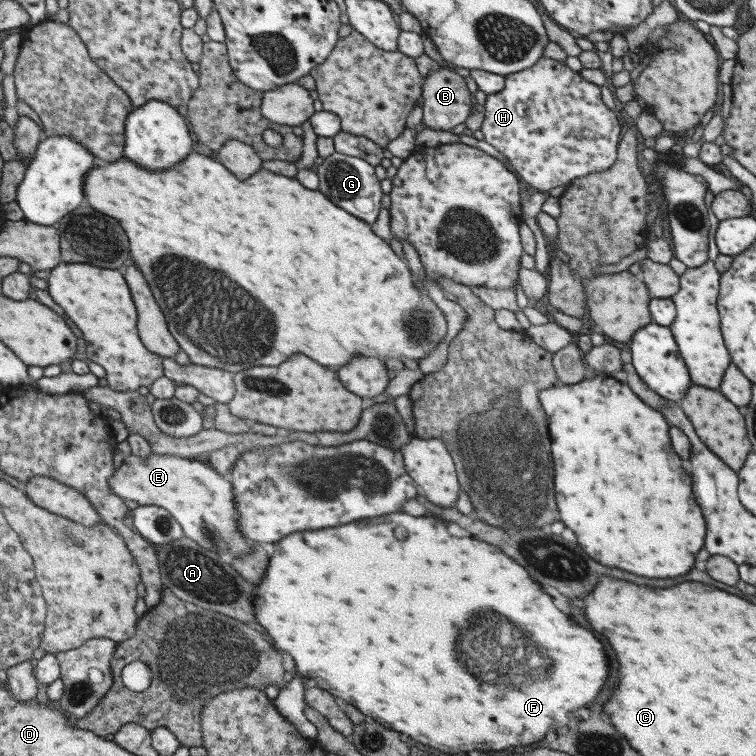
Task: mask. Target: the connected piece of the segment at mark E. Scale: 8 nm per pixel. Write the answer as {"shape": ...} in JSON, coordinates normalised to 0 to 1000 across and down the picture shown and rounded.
{"shape":[[[205,602],[164,603],[163,612],[143,635],[146,649],[163,661],[176,661],[184,669],[212,671],[224,677],[241,698],[245,712],[271,728],[288,733],[303,746],[307,738],[333,728],[332,716],[320,710],[313,696],[307,640],[284,620],[257,607]]]}

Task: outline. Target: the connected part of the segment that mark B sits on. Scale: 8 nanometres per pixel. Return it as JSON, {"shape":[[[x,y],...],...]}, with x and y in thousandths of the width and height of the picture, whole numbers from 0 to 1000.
{"shape":[[[582,89],[557,103],[557,163],[573,172],[594,173],[618,159],[626,126],[620,124],[612,102]]]}

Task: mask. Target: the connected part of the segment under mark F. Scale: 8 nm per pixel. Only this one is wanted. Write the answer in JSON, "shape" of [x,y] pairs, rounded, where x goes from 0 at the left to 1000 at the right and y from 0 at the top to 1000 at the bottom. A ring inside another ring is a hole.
{"shape":[[[517,680],[517,683],[512,685],[512,690],[504,688],[504,685],[491,685],[491,688],[472,688],[472,690],[462,690],[462,693],[443,696],[443,698],[433,698],[433,701],[422,701],[422,704],[386,704],[377,709],[374,714],[369,714],[369,717],[364,720],[364,733],[356,738],[353,757],[351,757],[345,772],[343,772],[340,783],[337,783],[335,804],[337,804],[337,817],[340,817],[340,823],[353,833],[358,849],[361,849],[360,853],[364,854],[366,860],[372,860],[372,862],[380,862],[380,865],[388,870],[388,876],[390,876],[390,881],[393,881],[392,885],[401,899],[414,897],[419,909],[426,910],[429,914],[439,918],[443,923],[448,923],[451,927],[456,926],[456,929],[462,929],[464,934],[470,934],[470,937],[472,937],[472,939],[485,951],[500,955],[515,966],[538,971],[541,976],[554,979],[557,984],[565,984],[565,987],[570,987],[570,989],[578,989],[581,995],[589,995],[589,997],[618,996],[619,992],[622,993],[624,991],[663,993],[672,987],[700,987],[700,984],[708,984],[708,981],[720,976],[721,971],[729,964],[738,966],[739,963],[761,958],[766,950],[762,951],[758,942],[779,933],[782,926],[790,921],[790,915],[795,915],[798,905],[803,905],[803,899],[806,899],[806,892],[803,892],[803,889],[806,889],[806,873],[803,873],[803,868],[800,868],[798,852],[795,852],[779,833],[769,831],[769,828],[761,825],[755,817],[750,817],[747,812],[742,812],[742,810],[731,802],[729,788],[724,788],[724,786],[713,778],[713,772],[705,770],[705,765],[694,757],[692,749],[687,749],[684,743],[679,743],[673,735],[668,735],[665,730],[660,730],[655,722],[647,722],[647,720],[634,717],[634,714],[626,714],[626,712],[599,712],[599,709],[594,709],[594,704],[591,704],[591,698],[589,698],[589,692],[575,688],[575,685],[562,685],[562,683],[546,685],[546,683],[541,683],[541,680]],[[671,868],[673,868],[673,876],[671,876],[673,881],[665,881],[665,873],[668,873]]]}

